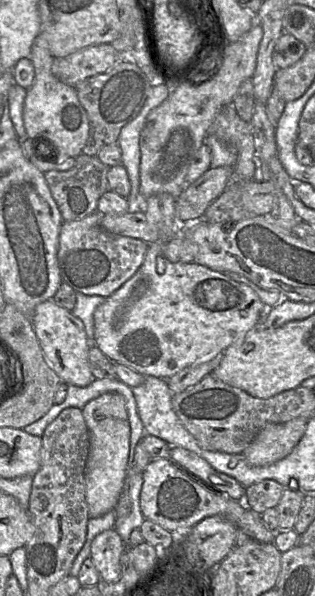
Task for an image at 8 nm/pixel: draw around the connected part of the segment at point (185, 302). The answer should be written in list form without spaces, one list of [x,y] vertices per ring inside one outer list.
[[[162,192],[149,196],[143,200],[143,210],[146,213],[147,219],[158,227],[160,231],[160,240],[148,244],[148,249],[143,263],[136,273],[111,296],[105,298],[105,301],[95,309],[93,345],[97,346],[99,350],[101,350],[101,352],[115,364],[127,366],[137,373],[142,374],[144,377],[152,376],[160,379],[168,379],[177,372],[200,361],[201,359],[213,357],[220,352],[224,352],[230,345],[236,343],[237,341],[243,341],[245,335],[258,325],[263,317],[263,313],[265,313],[267,309],[254,290],[243,283],[234,281],[232,278],[227,276],[226,273],[212,270],[196,262],[172,263],[164,257],[162,252],[163,245],[175,237],[175,235],[179,235],[181,233],[181,227],[175,217],[175,198],[171,194]]]

